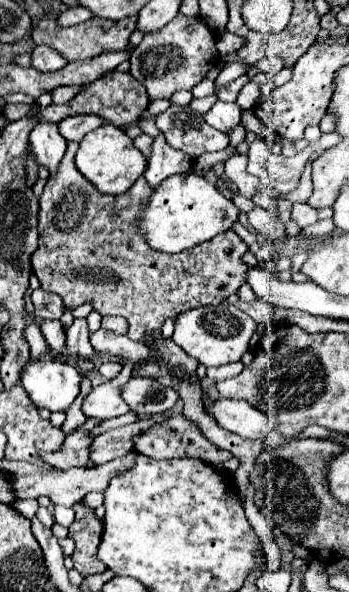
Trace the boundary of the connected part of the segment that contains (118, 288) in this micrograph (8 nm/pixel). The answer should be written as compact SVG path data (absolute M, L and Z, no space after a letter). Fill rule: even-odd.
M67 144L67 154L59 166L59 174L55 178L47 180L47 186L39 198L39 246L31 256L31 264L33 270L39 276L41 286L47 292L55 292L63 298L65 306L69 308L77 308L85 302L93 302L93 308L97 312L101 312L101 316L123 316L129 322L129 338L139 342L143 338L145 332L153 332L153 336L157 338L157 348L163 356L167 356L171 360L173 366L183 366L185 372L189 374L189 378L179 380L177 390L185 402L183 414L193 420L203 436L207 440L211 440L217 448L229 450L235 454L235 458L239 458L239 468L233 474L235 480L235 490L239 494L239 498L243 500L245 488L249 484L249 474L251 468L255 468L255 460L259 456L259 452L263 452L263 442L261 440L245 440L233 432L227 432L225 428L219 428L215 424L215 420L211 420L211 416L207 416L207 412L203 410L201 404L201 386L199 386L199 378L195 374L197 370L197 362L193 358L189 358L173 340L163 340L161 338L161 326L167 318L175 320L181 312L187 312L191 308L199 308L199 306L217 306L221 304L225 298L229 298L231 294L237 292L237 288L245 282L247 276L247 264L241 262L241 256L247 252L247 244L233 232L227 230L199 246L195 246L193 250L187 250L183 254L165 254L165 252L155 252L153 248L147 248L147 242L143 242L143 236L139 236L139 228L135 222L139 222L139 216L143 214L143 208L147 206L147 200L151 198L151 186L147 184L147 180L143 180L143 176L137 180L137 184L127 192L127 194L119 194L119 196L109 196L109 194L101 194L73 164L73 156L75 156L77 144Z

